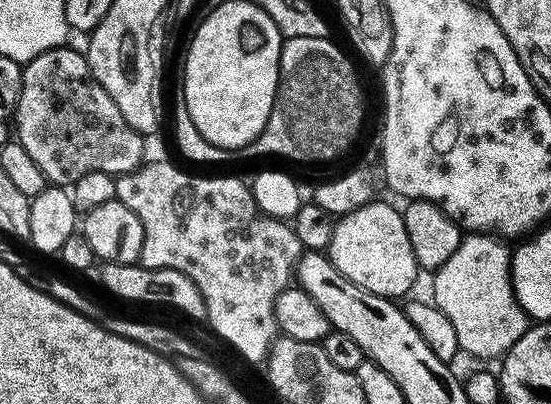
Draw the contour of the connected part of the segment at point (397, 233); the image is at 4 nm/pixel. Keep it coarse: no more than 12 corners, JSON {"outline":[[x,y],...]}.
{"outline":[[402,210],[336,218],[327,256],[351,283],[401,299],[419,266]]}

